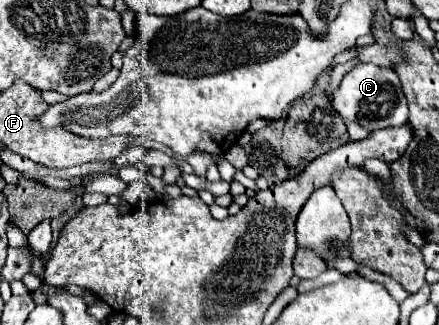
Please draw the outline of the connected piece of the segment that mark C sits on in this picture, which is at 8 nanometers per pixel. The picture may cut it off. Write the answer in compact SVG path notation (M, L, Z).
M360 63L344 75L332 93L332 109L346 121L356 121L368 131L384 127L402 127L408 123L408 103L400 87L400 79L392 69L374 63Z

